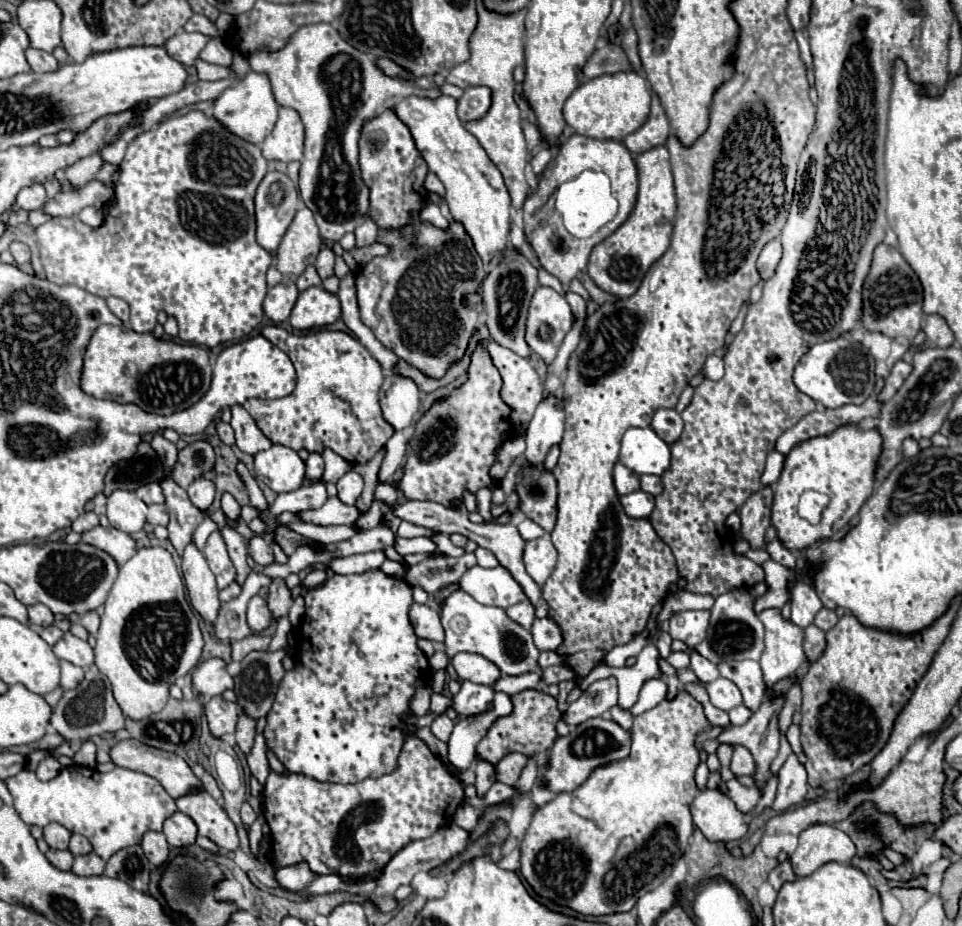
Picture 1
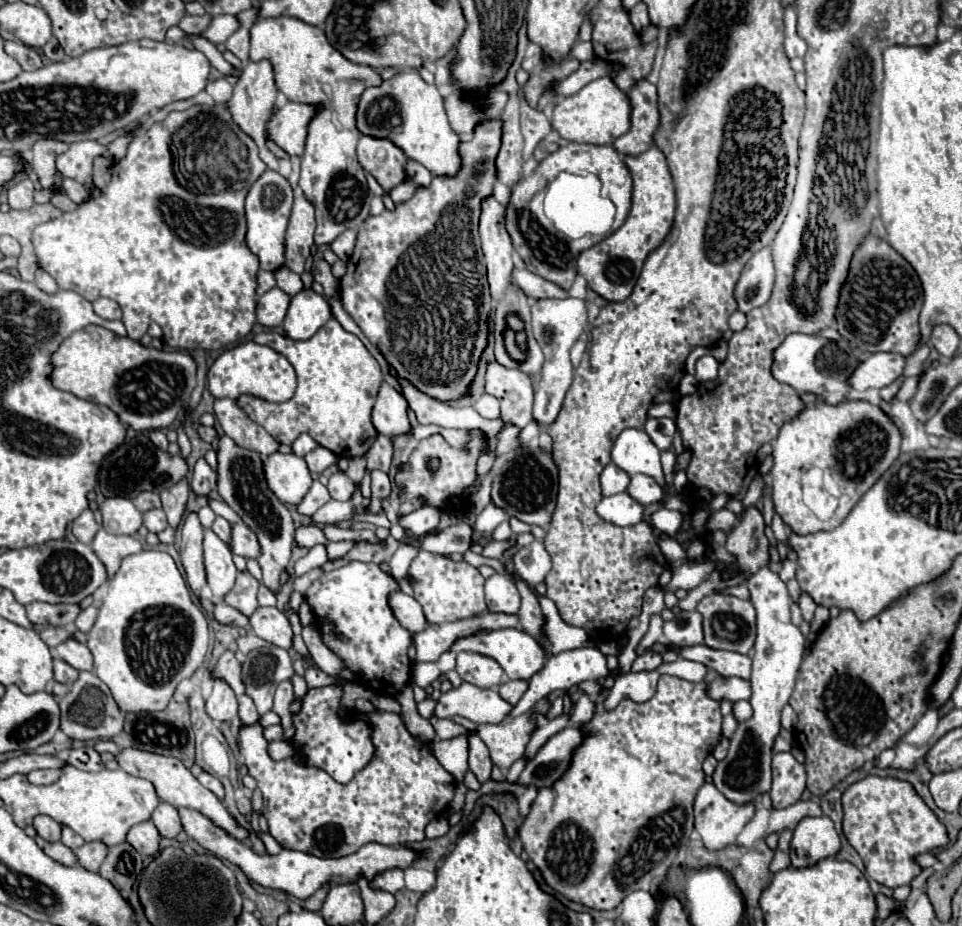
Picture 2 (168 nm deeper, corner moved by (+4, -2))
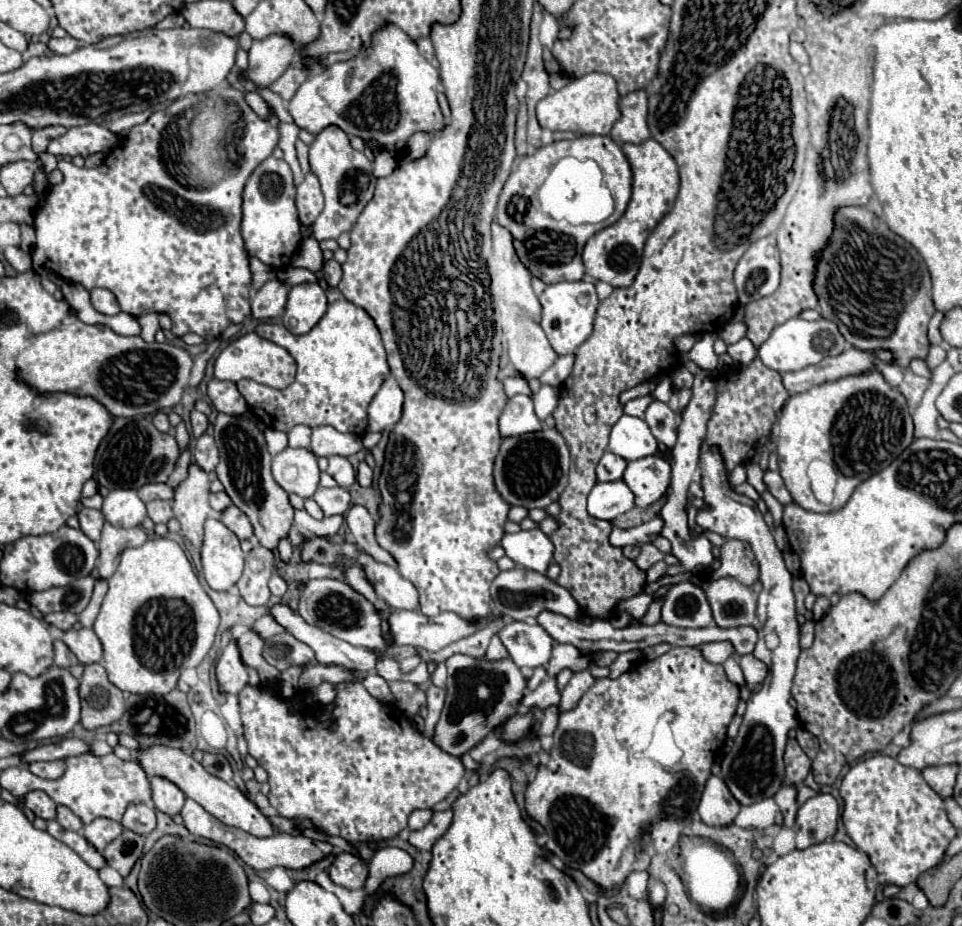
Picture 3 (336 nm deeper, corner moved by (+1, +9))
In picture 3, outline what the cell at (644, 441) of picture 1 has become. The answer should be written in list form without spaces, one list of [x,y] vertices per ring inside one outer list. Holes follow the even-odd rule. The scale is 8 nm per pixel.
[[[623,415],[611,429],[609,451],[623,457],[625,461],[643,459],[657,453],[657,439],[643,419]]]

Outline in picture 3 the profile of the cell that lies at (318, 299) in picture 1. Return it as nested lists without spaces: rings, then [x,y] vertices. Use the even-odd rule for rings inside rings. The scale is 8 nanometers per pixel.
[[[301,283],[289,287],[283,325],[295,333],[309,333],[327,311],[327,295],[319,283]]]

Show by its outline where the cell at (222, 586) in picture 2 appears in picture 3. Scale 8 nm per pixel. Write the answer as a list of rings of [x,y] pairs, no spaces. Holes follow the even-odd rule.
[[[219,517],[205,521],[205,541],[201,547],[203,577],[215,591],[233,587],[243,571],[243,551],[237,535],[223,525]]]

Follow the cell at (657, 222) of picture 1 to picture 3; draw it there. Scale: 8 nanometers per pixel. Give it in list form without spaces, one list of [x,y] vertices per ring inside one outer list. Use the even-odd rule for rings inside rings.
[[[647,139],[645,143],[639,143],[639,145],[627,143],[621,149],[627,155],[627,159],[631,163],[631,171],[633,171],[631,201],[629,201],[623,217],[617,223],[595,233],[583,249],[585,271],[593,279],[605,281],[611,287],[629,287],[633,283],[633,279],[639,271],[639,265],[641,265],[643,245],[645,245],[647,237],[651,235],[653,227],[657,227],[657,223],[671,211],[671,207],[677,199],[677,191],[679,191],[677,163],[655,139]]]

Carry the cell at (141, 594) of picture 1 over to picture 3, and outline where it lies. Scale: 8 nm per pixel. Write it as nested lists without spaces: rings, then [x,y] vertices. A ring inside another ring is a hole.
[[[155,537],[141,547],[125,549],[115,575],[109,579],[109,591],[103,599],[93,631],[103,645],[103,667],[109,681],[125,693],[167,695],[177,687],[179,673],[185,667],[197,667],[209,653],[219,627],[219,613],[203,591],[183,549],[167,539]]]

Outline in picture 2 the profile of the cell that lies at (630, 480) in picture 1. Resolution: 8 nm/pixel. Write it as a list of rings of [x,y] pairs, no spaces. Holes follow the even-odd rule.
[[[610,462],[600,474],[600,484],[602,484],[602,494],[612,496],[626,490],[626,486],[630,484],[630,476],[624,470],[618,470],[618,466]]]

